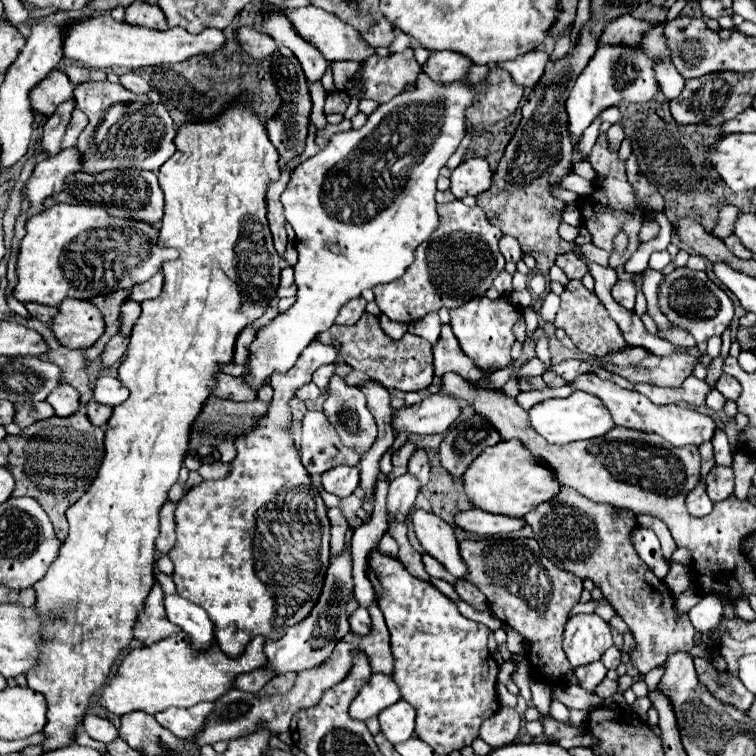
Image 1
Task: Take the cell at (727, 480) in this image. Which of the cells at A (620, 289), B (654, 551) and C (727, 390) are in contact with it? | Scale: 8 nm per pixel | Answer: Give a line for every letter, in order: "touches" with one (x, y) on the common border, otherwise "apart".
A: apart
B: apart
C: apart

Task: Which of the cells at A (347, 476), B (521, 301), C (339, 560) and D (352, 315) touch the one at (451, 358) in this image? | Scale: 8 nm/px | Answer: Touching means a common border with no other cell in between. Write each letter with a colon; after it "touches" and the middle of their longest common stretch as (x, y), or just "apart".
A: apart
B: apart
C: apart
D: apart

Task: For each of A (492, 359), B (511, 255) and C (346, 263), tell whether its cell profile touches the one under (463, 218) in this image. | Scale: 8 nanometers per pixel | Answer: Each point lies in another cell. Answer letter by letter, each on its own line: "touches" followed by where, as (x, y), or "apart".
A: touches (467, 301)
B: touches (499, 249)
C: touches (416, 250)

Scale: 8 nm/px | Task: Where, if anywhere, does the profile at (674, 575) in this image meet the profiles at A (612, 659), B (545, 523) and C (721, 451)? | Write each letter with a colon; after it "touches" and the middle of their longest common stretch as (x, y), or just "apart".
A: apart
B: touches (667, 588)
C: apart

